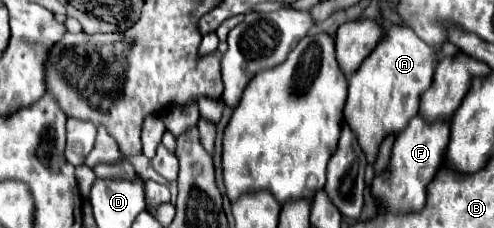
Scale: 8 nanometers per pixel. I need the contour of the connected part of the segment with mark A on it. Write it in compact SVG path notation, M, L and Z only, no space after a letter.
M392 25L376 51L364 59L348 79L348 101L344 117L368 163L374 163L378 149L388 135L398 135L420 111L420 97L430 87L436 69L432 47L428 47L410 27Z

